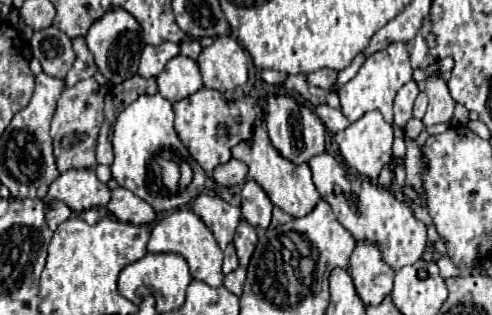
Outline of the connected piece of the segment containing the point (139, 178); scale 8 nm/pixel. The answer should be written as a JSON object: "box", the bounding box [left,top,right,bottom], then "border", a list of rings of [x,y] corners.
{"box":[112,93,188,211],"border":[[[160,93],[154,95],[140,95],[134,103],[130,103],[116,119],[112,131],[112,145],[114,145],[114,163],[112,163],[112,177],[118,181],[120,187],[130,189],[138,197],[146,199],[156,211],[162,211],[162,193],[154,193],[148,183],[148,165],[150,161],[166,147],[172,147],[182,157],[188,157],[188,151],[180,137],[174,131],[174,109],[168,99]]]}

